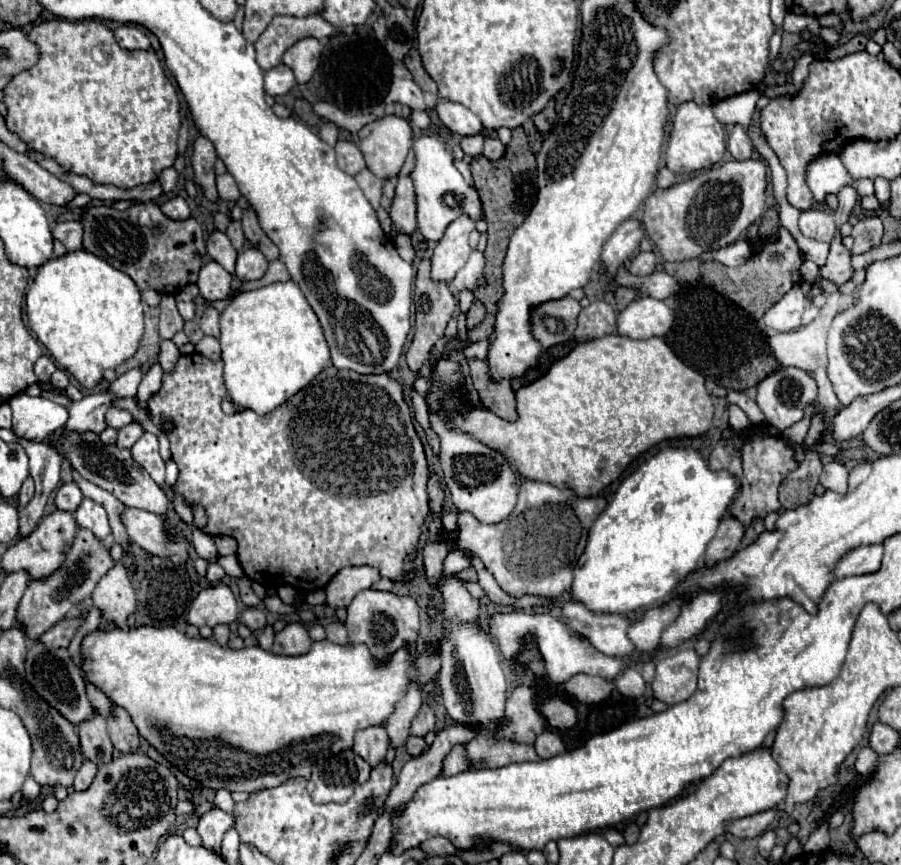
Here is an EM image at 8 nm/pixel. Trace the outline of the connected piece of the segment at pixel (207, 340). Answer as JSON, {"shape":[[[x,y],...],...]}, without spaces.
{"shape":[[[204,336],[198,344],[196,344],[196,352],[200,352],[202,356],[208,356],[208,360],[222,360],[222,350],[220,350],[220,342],[212,336]]]}

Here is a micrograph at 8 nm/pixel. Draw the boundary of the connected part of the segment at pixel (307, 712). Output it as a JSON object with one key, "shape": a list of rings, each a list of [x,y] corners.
{"shape":[[[140,626],[140,628],[132,628],[128,632],[124,632],[120,628],[112,628],[112,630],[96,628],[94,632],[84,636],[84,640],[80,644],[80,658],[82,658],[84,678],[90,684],[94,684],[96,688],[100,688],[112,704],[124,708],[130,714],[130,718],[134,720],[140,736],[144,740],[148,740],[160,754],[166,754],[164,758],[170,760],[172,766],[180,768],[180,772],[184,772],[188,778],[196,780],[198,784],[206,786],[206,788],[212,788],[212,790],[226,788],[230,792],[238,790],[238,792],[246,792],[246,794],[252,794],[252,792],[258,792],[258,790],[264,790],[264,788],[274,788],[274,786],[278,786],[278,784],[282,784],[290,778],[296,778],[296,776],[308,778],[312,766],[318,760],[322,760],[326,756],[332,756],[332,754],[338,754],[340,750],[352,748],[352,738],[354,738],[356,730],[376,726],[376,724],[384,724],[386,718],[392,714],[394,704],[404,696],[404,692],[410,684],[410,678],[408,678],[408,666],[410,664],[414,664],[414,668],[420,672],[420,678],[416,678],[416,680],[424,682],[428,690],[432,690],[432,682],[438,680],[438,674],[440,674],[438,644],[432,644],[430,650],[424,652],[422,656],[414,656],[412,652],[402,648],[396,654],[392,654],[388,662],[378,664],[378,662],[372,660],[370,652],[364,644],[338,646],[338,644],[332,644],[328,640],[322,640],[322,642],[314,642],[308,654],[302,654],[302,656],[276,656],[272,652],[262,650],[260,646],[250,646],[250,648],[242,648],[242,650],[220,648],[216,642],[210,642],[206,638],[188,638],[186,634],[178,632],[172,626],[160,626],[160,628]]]}

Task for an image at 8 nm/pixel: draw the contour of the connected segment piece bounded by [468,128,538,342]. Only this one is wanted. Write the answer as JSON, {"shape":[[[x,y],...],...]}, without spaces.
{"shape":[[[522,128],[512,130],[512,142],[506,148],[506,154],[502,160],[490,162],[482,154],[474,156],[470,162],[470,172],[476,184],[476,190],[480,194],[482,206],[484,206],[484,220],[488,222],[488,246],[486,246],[486,260],[488,268],[484,268],[484,284],[476,288],[474,298],[480,300],[486,306],[486,318],[482,324],[478,324],[474,330],[468,332],[468,342],[478,342],[486,340],[494,332],[494,314],[496,314],[496,304],[502,296],[502,260],[506,256],[506,246],[508,238],[512,236],[512,228],[520,226],[524,218],[530,214],[536,194],[538,194],[538,184],[536,184],[536,160],[534,154],[530,152],[528,138]]]}

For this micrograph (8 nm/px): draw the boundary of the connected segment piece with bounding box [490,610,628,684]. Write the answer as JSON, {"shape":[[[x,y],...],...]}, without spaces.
{"shape":[[[514,610],[510,614],[496,614],[494,622],[490,626],[490,634],[498,638],[500,650],[506,658],[510,658],[518,652],[524,634],[536,634],[540,654],[546,662],[546,674],[548,674],[550,682],[554,682],[554,684],[562,684],[580,672],[592,674],[592,676],[598,674],[598,676],[612,680],[620,670],[626,668],[626,662],[628,662],[628,658],[614,658],[614,656],[606,656],[606,654],[598,652],[586,638],[572,632],[566,622],[556,620],[548,614],[526,614],[522,610]]]}

